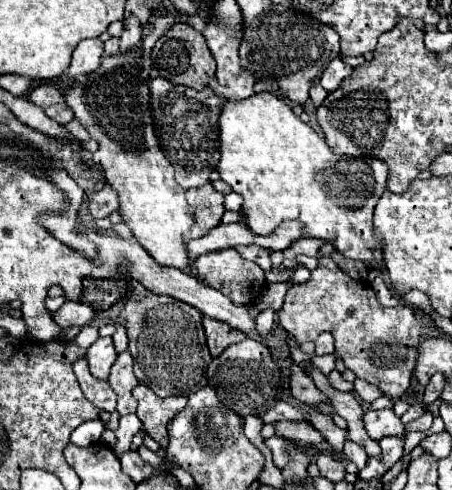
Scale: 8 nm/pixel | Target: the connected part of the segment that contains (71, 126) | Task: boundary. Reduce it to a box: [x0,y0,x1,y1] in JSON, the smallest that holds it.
[65,119,89,143]

